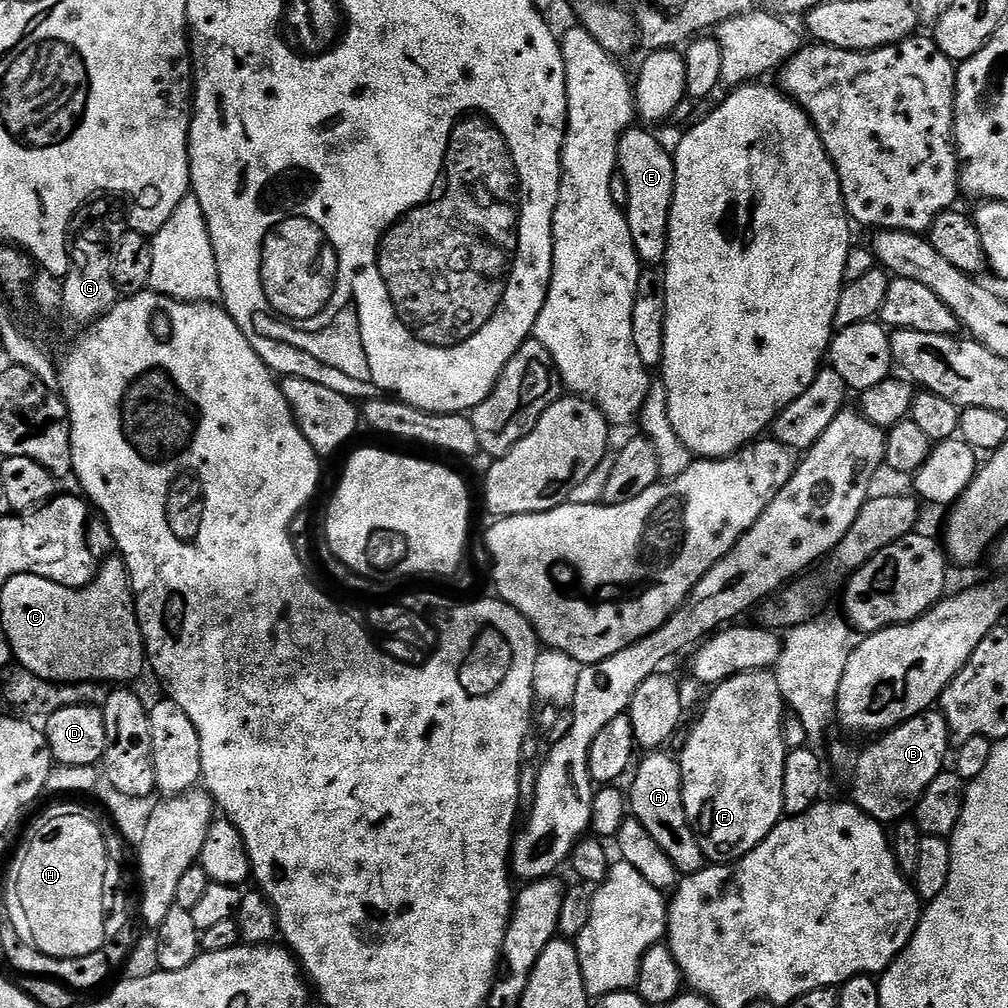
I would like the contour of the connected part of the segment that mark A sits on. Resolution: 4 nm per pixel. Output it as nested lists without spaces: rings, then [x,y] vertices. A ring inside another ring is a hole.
[[[652,750],[647,753],[644,761],[634,768],[636,777],[632,780],[632,796],[630,792],[630,812],[635,820],[646,826],[646,834],[662,846],[666,858],[674,862],[677,873],[681,877],[694,874],[706,867],[704,851],[686,818],[684,809],[684,791],[680,777],[680,761],[668,750]]]

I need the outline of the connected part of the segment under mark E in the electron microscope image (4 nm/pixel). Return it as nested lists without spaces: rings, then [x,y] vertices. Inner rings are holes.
[[[633,126],[627,128],[618,142],[618,174],[626,182],[628,203],[623,205],[624,216],[630,226],[630,238],[634,238],[634,250],[638,254],[641,265],[663,265],[664,255],[668,252],[668,227],[670,226],[670,210],[674,202],[674,182],[676,181],[676,161],[673,153],[664,149],[664,144],[656,136],[651,136],[644,128]]]

